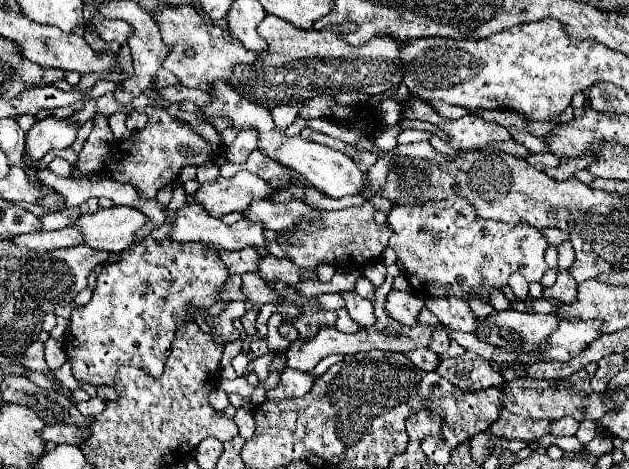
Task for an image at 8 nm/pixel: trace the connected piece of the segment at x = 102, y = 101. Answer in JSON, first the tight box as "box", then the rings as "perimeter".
{"box":[98,94,120,118],"perimeter":[[[106,94],[98,98],[98,114],[100,114],[100,116],[106,116],[106,118],[108,118],[108,116],[112,116],[118,108],[120,108],[120,106],[118,106],[116,102],[110,102],[110,96],[106,96]]]}

